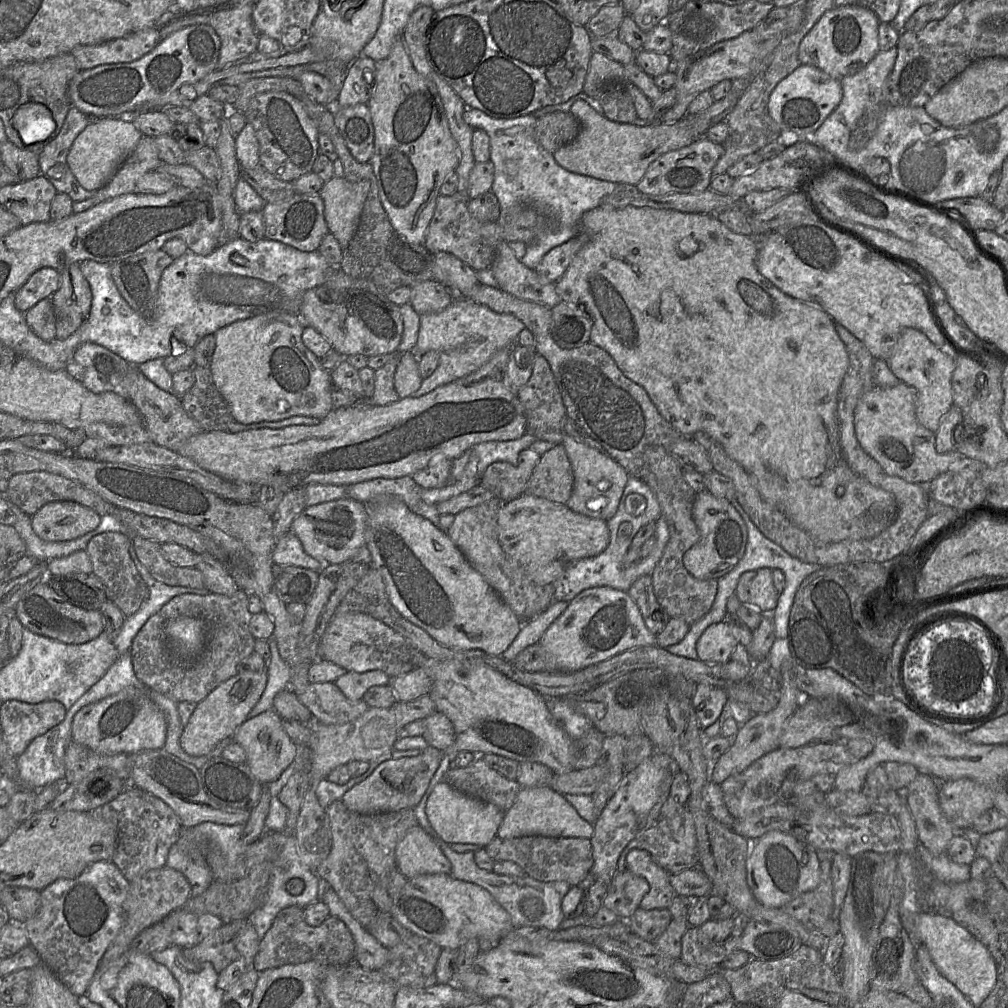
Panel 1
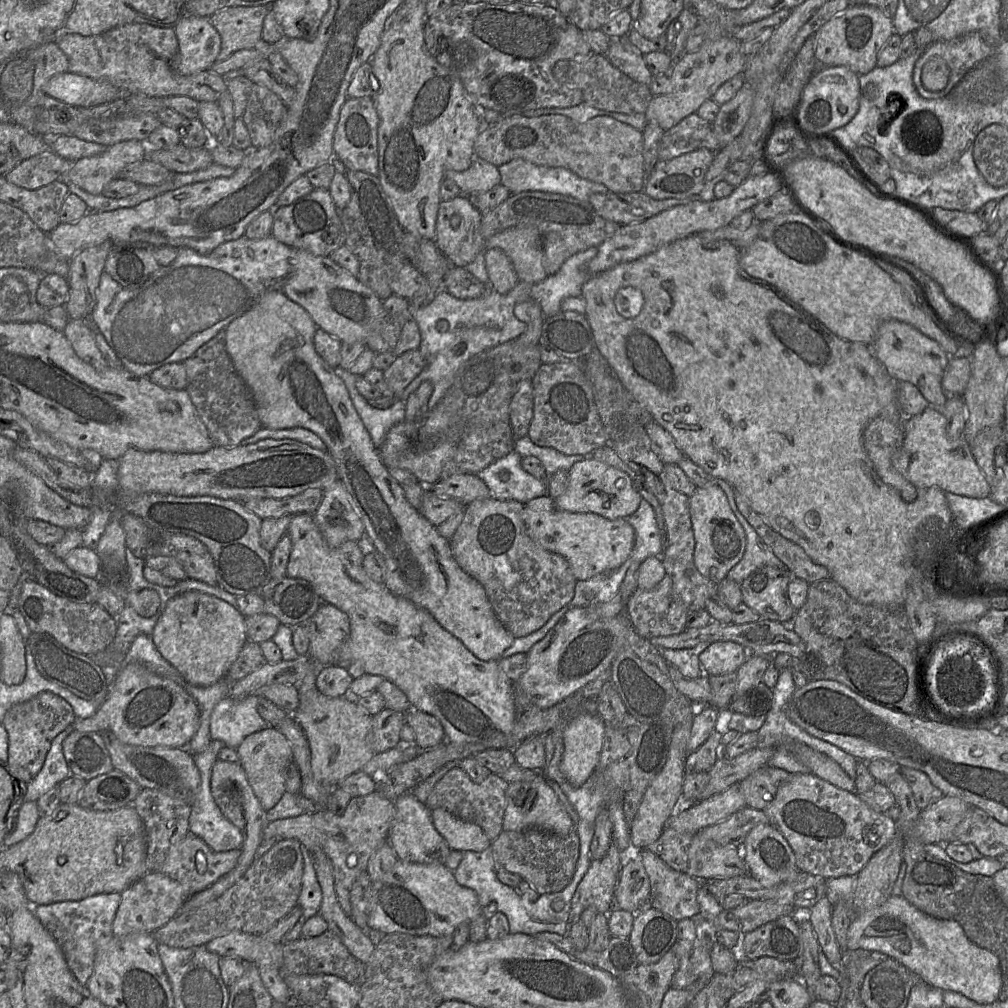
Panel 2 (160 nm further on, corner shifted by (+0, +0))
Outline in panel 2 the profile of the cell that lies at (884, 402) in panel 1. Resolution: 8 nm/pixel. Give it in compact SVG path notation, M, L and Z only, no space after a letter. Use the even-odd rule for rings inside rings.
M929 405L922 413L905 418L903 444L892 457L892 463L899 473L916 488L938 487L944 492L971 498L990 497L991 487L972 454L971 444L964 439L964 436L958 439L948 437L947 422L941 409Z

